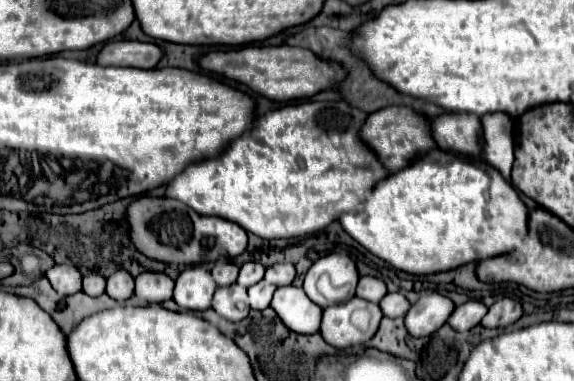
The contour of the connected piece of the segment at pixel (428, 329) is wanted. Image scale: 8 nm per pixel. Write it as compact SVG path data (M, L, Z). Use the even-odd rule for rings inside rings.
M429 292L411 304L405 314L405 328L411 336L431 336L447 322L453 308L455 304L449 298L437 292Z

